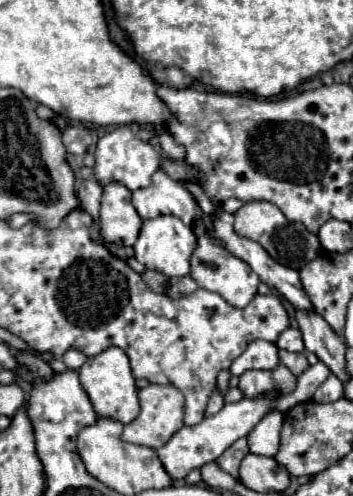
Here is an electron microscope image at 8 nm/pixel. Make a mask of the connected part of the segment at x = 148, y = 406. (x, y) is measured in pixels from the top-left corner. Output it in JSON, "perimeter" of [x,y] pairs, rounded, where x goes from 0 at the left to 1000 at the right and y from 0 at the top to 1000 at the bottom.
{"perimeter":[[[419,774],[414,782],[402,782],[391,790],[391,802],[397,802],[397,835],[385,847],[374,847],[368,855],[351,859],[346,887],[448,907],[453,899],[465,899],[487,883],[487,875],[499,875],[521,859],[521,847],[516,847],[521,835],[510,835],[510,819],[521,819],[516,790],[493,778]]]}

